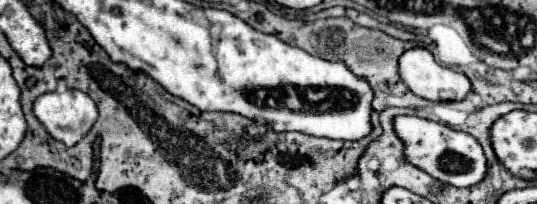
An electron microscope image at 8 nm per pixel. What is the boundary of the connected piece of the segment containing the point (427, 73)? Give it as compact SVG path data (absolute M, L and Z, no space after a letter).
M425 48L403 52L397 66L405 86L425 100L463 100L471 90L465 74L437 64Z

